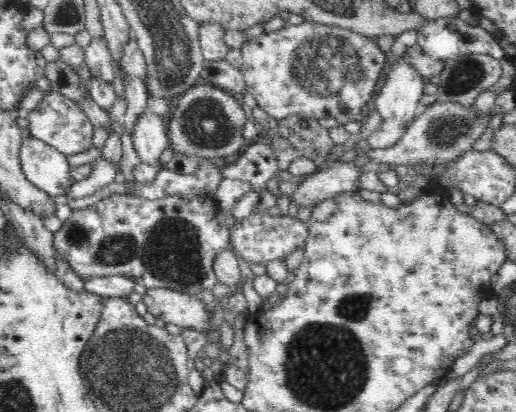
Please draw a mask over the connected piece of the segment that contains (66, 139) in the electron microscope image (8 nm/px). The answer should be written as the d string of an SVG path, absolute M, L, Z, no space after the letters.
M50 90L44 94L38 108L34 108L32 112L25 115L29 119L31 136L46 142L46 145L52 146L64 155L81 154L93 148L93 122L90 122L77 103L59 92Z

